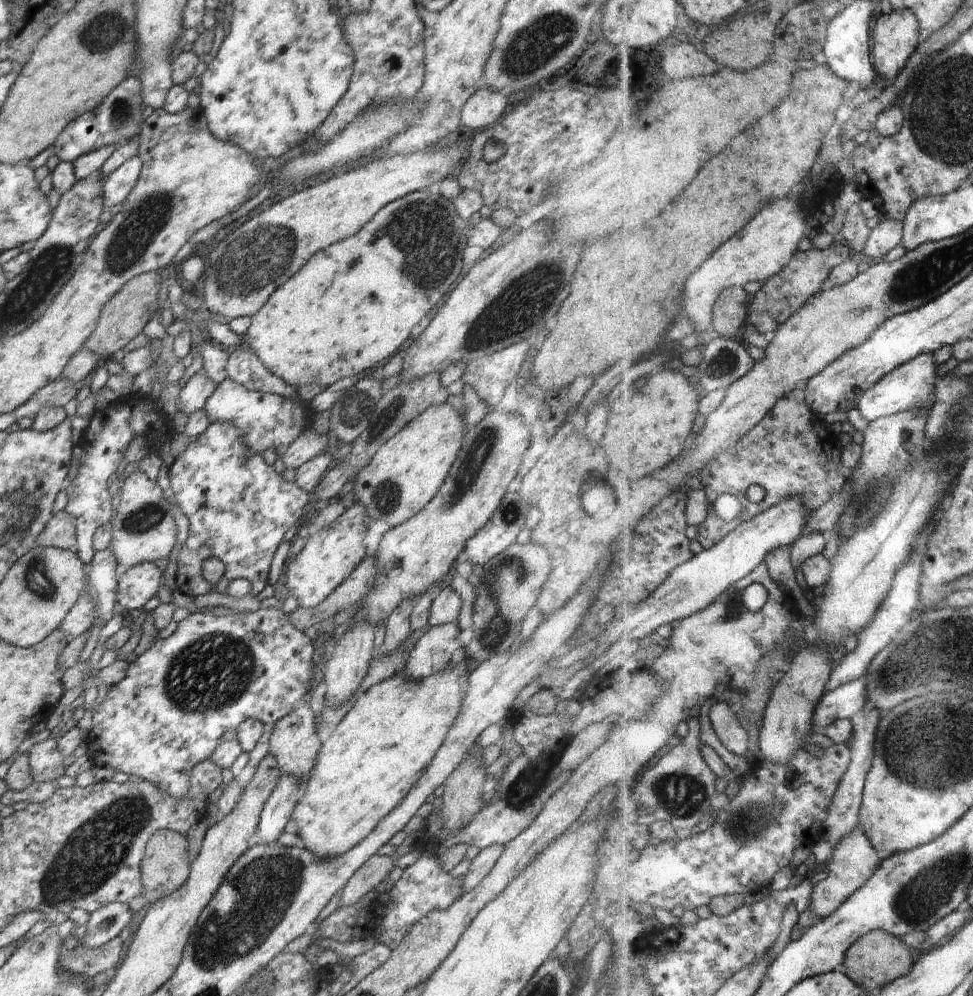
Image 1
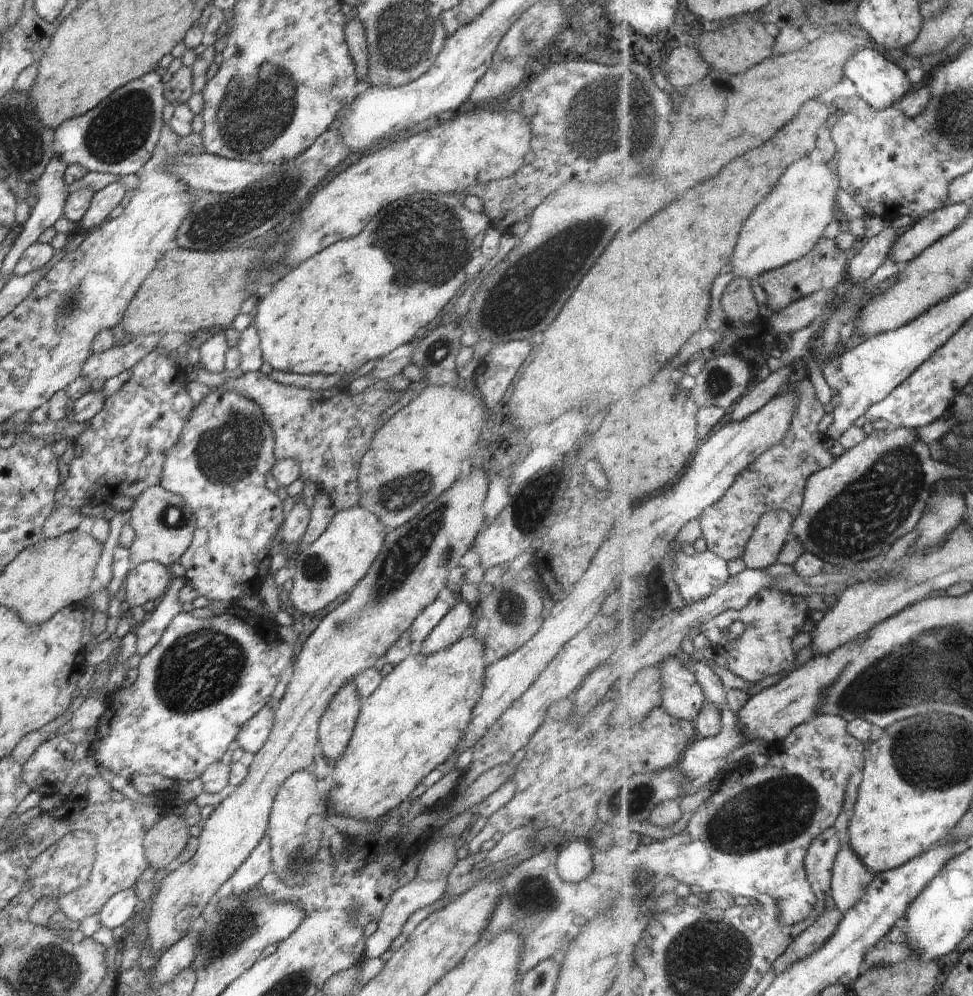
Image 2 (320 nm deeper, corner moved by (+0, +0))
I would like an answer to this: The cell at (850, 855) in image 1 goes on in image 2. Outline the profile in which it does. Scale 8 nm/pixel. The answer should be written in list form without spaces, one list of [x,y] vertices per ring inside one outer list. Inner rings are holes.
[[[836,906],[827,909],[822,915],[817,915],[817,921],[804,934],[801,934],[790,948],[775,962],[773,972],[776,977],[788,973],[794,965],[810,958],[821,948],[829,944],[829,940],[837,933],[845,912]]]

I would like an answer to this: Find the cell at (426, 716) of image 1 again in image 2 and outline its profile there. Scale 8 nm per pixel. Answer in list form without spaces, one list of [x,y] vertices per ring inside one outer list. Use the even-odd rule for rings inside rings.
[[[473,634],[431,655],[408,655],[381,680],[368,698],[361,701],[349,745],[330,767],[334,772],[334,786],[328,800],[335,806],[337,815],[361,822],[379,819],[408,799],[432,770],[443,767],[465,735],[473,708],[481,699],[487,667],[482,657],[483,648],[482,638]]]

